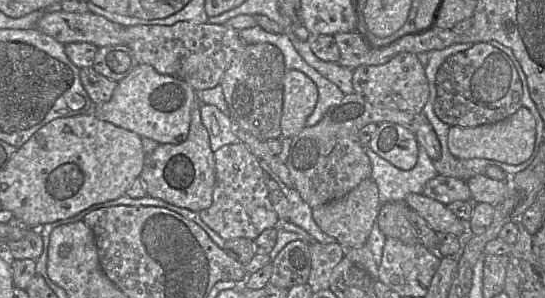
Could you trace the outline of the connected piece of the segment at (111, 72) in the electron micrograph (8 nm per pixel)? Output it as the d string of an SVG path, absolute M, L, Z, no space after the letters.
M110 45L98 48L92 67L97 73L118 83L138 65L127 45Z

